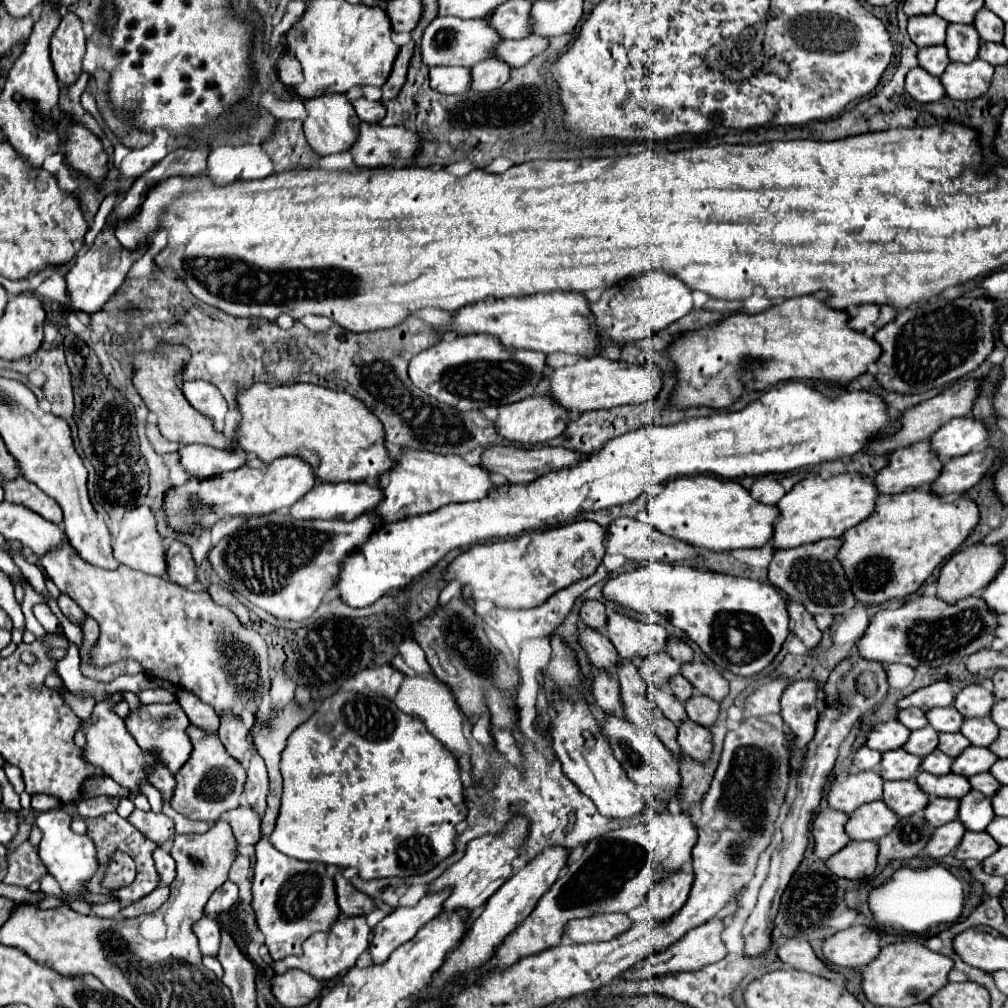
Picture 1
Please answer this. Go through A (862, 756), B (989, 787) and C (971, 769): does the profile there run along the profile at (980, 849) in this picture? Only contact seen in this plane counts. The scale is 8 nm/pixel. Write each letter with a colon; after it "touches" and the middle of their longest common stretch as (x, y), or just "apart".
A: apart
B: apart
C: apart

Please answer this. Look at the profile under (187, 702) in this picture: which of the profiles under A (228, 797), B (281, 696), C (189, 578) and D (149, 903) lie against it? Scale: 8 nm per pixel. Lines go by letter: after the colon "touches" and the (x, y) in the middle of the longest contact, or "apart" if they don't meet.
A: touches (203, 730)
B: apart
C: apart
D: apart

